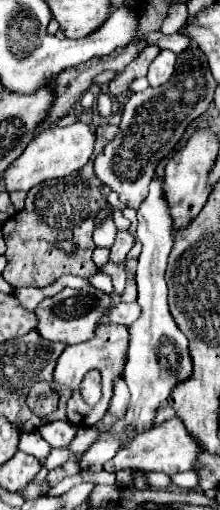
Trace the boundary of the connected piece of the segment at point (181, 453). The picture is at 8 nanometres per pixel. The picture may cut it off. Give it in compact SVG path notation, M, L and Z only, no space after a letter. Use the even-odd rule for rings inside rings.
M170 418L162 424L152 426L146 432L138 434L124 450L120 450L120 454L116 454L116 458L112 458L110 462L104 464L104 470L118 472L124 468L138 468L138 470L148 470L148 472L164 472L164 474L172 476L176 472L192 470L198 454L200 454L198 442L188 434L188 430L184 428L184 424L178 418Z

